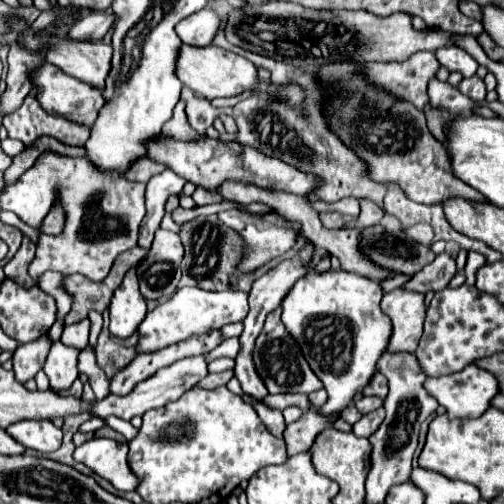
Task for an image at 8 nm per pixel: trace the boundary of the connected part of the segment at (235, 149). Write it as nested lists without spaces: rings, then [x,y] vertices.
[[[202,136],[196,142],[182,140],[154,140],[150,148],[146,148],[146,156],[154,162],[164,164],[184,180],[192,182],[210,192],[218,192],[224,182],[240,182],[240,184],[258,184],[258,188],[282,190],[296,196],[308,196],[318,188],[316,176],[306,176],[306,172],[298,172],[298,168],[290,168],[290,164],[282,164],[282,160],[274,160],[272,156],[262,156],[256,148],[240,144],[236,140],[222,142],[208,136]]]

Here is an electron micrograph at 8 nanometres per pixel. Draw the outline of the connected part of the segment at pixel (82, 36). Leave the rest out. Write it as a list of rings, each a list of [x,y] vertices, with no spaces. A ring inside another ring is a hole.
[[[90,12],[82,20],[78,20],[66,38],[70,40],[102,40],[102,36],[108,32],[110,26],[114,26],[116,16],[106,12]]]

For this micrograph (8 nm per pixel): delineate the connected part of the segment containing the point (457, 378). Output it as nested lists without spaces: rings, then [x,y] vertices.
[[[470,364],[462,372],[456,372],[456,374],[450,374],[450,376],[426,378],[424,388],[430,392],[432,398],[438,400],[440,406],[446,408],[450,418],[468,420],[468,418],[478,418],[480,414],[484,414],[484,410],[490,406],[492,396],[498,392],[498,382],[496,382],[494,376],[490,376],[490,372]]]

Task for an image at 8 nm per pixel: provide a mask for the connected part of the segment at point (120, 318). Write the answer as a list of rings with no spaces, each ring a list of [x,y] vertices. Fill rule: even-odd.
[[[130,268],[112,296],[110,302],[110,334],[116,338],[128,338],[136,332],[138,324],[146,316],[146,300],[138,290],[136,268]]]

